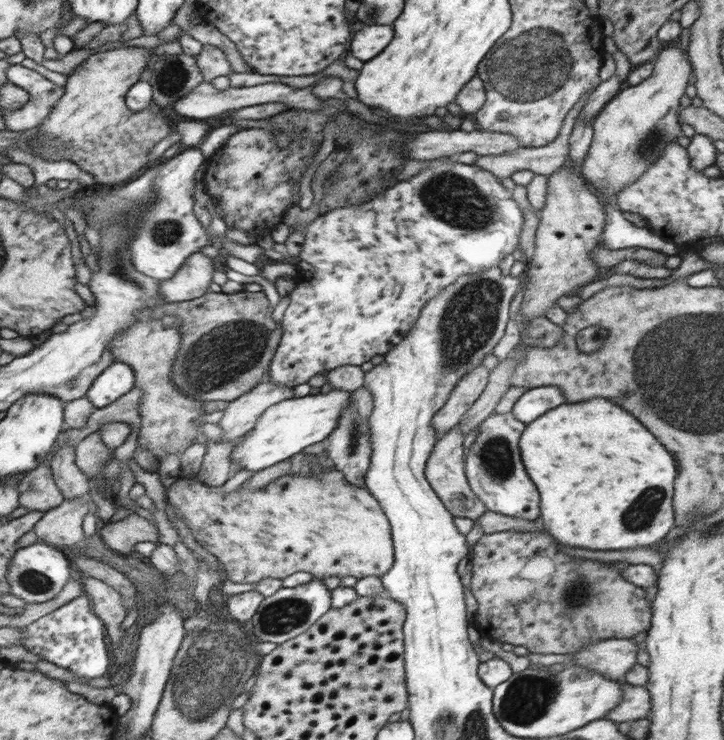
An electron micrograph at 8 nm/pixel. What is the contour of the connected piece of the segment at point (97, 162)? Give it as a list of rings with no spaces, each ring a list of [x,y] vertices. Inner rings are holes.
[[[121,46],[110,50],[95,52],[89,56],[71,76],[67,77],[65,94],[62,100],[51,111],[51,116],[43,121],[43,125],[35,128],[37,137],[31,141],[35,155],[57,162],[69,160],[76,162],[85,172],[93,172],[97,183],[112,185],[125,182],[137,172],[146,170],[152,165],[151,152],[164,138],[173,133],[173,126],[168,126],[165,118],[153,108],[133,111],[126,104],[126,97],[135,83],[147,77],[147,62],[153,56],[152,48]]]

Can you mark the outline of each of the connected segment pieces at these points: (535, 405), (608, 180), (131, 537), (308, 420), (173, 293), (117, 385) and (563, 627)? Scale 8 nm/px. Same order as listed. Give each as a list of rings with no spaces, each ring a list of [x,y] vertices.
[[[556,386],[530,388],[515,399],[510,413],[527,424],[537,416],[541,416],[543,412],[559,406],[561,402],[563,402],[563,396],[559,394],[559,388]]]
[[[675,41],[674,46],[661,49],[651,62],[654,64],[653,70],[647,78],[634,86],[622,87],[618,94],[611,98],[592,119],[592,141],[579,167],[593,188],[605,190],[605,194],[609,196],[615,197],[619,191],[625,190],[631,183],[634,183],[650,168],[651,164],[658,160],[667,144],[676,142],[676,138],[682,135],[682,127],[678,122],[676,112],[679,98],[684,94],[687,79],[693,71],[689,56]]]
[[[136,513],[119,521],[100,525],[99,534],[113,552],[124,555],[134,553],[135,544],[140,544],[139,542],[161,544],[160,530],[156,524],[151,524],[147,518],[141,518]]]
[[[333,389],[327,393],[291,397],[275,403],[260,416],[251,431],[230,451],[229,460],[252,474],[263,471],[267,466],[274,467],[285,458],[297,454],[305,446],[321,442],[333,433],[338,426],[343,410],[351,404],[351,394],[343,390]]]
[[[200,251],[191,254],[172,279],[162,281],[165,300],[169,303],[185,302],[209,292],[207,286],[211,284],[214,261]]]
[[[116,360],[95,379],[86,397],[97,409],[109,407],[136,386],[136,374],[130,364]]]
[[[539,528],[538,532],[515,532],[515,530],[503,531],[500,533],[483,533],[471,548],[471,583],[470,592],[473,594],[477,609],[474,615],[475,624],[477,624],[478,632],[482,637],[510,643],[514,646],[523,646],[528,652],[533,654],[571,654],[579,651],[581,647],[589,645],[597,640],[615,638],[629,639],[632,636],[643,634],[650,628],[650,601],[646,596],[646,592],[639,585],[626,581],[621,576],[621,570],[613,570],[609,562],[601,564],[595,560],[587,560],[587,562],[573,562],[571,556],[551,556],[551,538],[543,528]]]

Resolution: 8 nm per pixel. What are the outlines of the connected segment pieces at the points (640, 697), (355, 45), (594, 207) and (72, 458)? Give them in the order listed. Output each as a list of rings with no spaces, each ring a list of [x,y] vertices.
[[[621,679],[619,682],[623,683],[622,702],[619,702],[618,706],[615,707],[615,712],[611,711],[605,719],[619,723],[646,718],[649,707],[651,707],[651,698],[647,689],[644,686],[630,685]]]
[[[373,24],[364,26],[355,32],[354,39],[350,40],[350,53],[359,60],[371,60],[377,56],[393,38],[392,26],[389,24]]]
[[[558,169],[546,177],[545,204],[537,212],[534,252],[531,260],[526,262],[522,275],[527,284],[519,305],[522,316],[520,325],[539,315],[544,316],[557,304],[559,296],[593,281],[597,268],[589,258],[589,252],[599,240],[605,214],[597,196],[581,184],[583,180],[573,170]]]
[[[60,446],[51,461],[56,484],[62,489],[66,500],[82,498],[89,492],[89,476],[76,464],[76,446]]]

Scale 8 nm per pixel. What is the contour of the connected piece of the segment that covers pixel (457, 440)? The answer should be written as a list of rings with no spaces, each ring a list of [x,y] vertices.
[[[455,427],[437,438],[434,449],[426,461],[425,478],[437,494],[438,500],[442,502],[451,514],[475,521],[477,516],[485,513],[486,508],[482,501],[473,494],[473,490],[469,490],[470,486],[467,486],[467,482],[465,482],[463,456],[461,456],[461,440],[463,438],[459,436],[458,430],[459,428]]]

